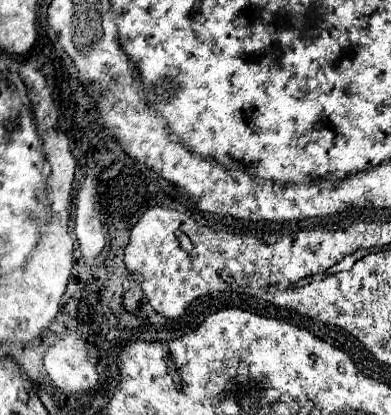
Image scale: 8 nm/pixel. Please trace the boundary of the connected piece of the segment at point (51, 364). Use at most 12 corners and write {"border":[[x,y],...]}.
{"border":[[79,334],[57,338],[45,356],[63,392],[97,385]]}

